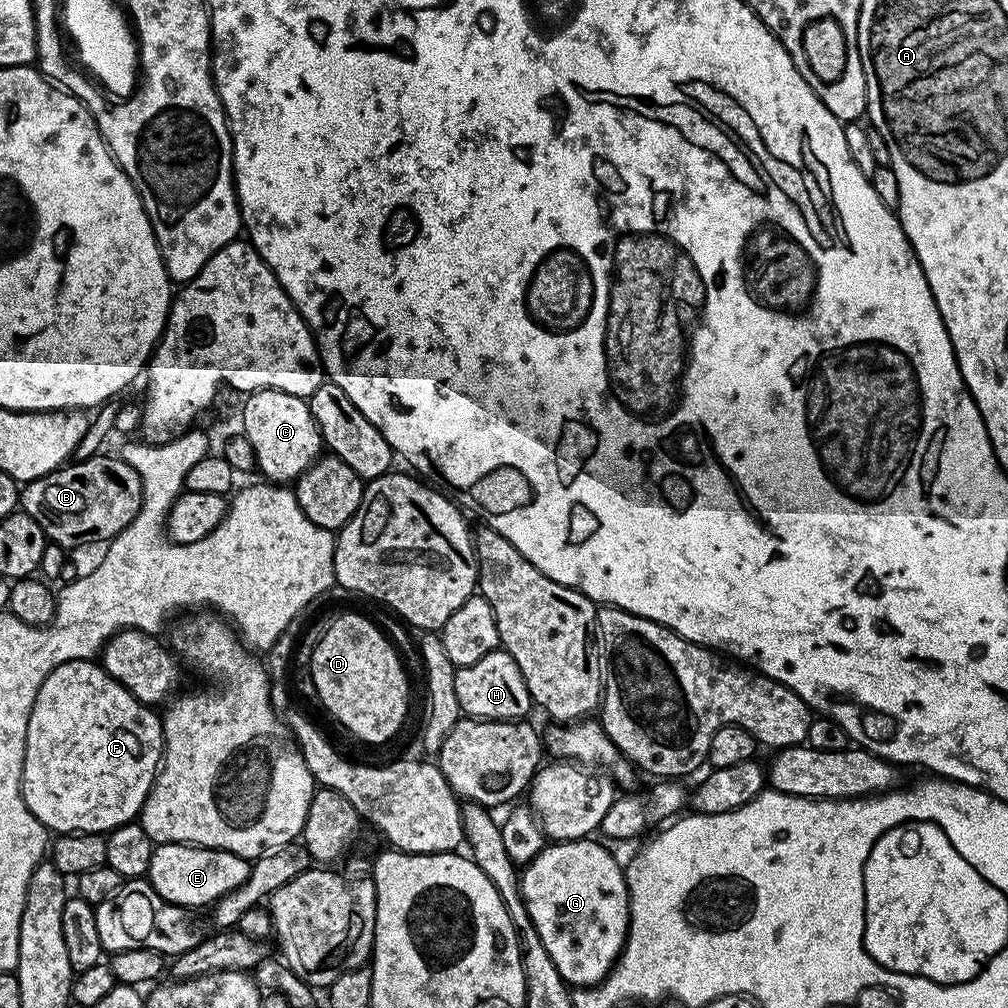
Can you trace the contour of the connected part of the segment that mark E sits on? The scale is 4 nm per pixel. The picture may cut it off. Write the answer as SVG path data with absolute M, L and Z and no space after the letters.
M157 844L152 850L146 879L166 902L200 910L203 904L215 905L227 892L242 886L251 869L249 861L226 850L197 848L194 844Z

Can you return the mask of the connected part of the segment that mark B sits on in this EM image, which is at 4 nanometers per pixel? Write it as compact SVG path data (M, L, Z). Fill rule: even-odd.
M116 454L104 455L76 460L42 478L29 480L21 487L19 507L42 526L51 543L60 544L65 550L79 544L103 545L130 526L132 519L139 514L145 503L141 473Z

